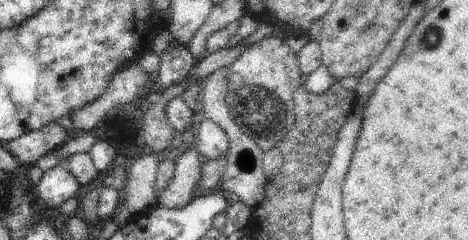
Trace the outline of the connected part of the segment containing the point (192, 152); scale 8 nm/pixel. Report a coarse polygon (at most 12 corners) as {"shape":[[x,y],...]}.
{"shape":[[194,142],[178,157],[158,205],[184,209],[201,179],[203,157]]}

